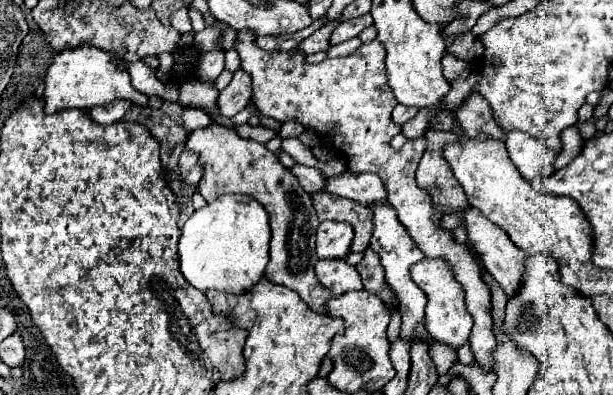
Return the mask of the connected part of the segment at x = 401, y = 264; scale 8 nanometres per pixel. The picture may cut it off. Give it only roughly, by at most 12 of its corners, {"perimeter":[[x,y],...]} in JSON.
{"perimeter":[[372,204],[370,248],[400,300],[402,338],[420,336],[426,294],[410,278],[424,254],[390,204]]}

